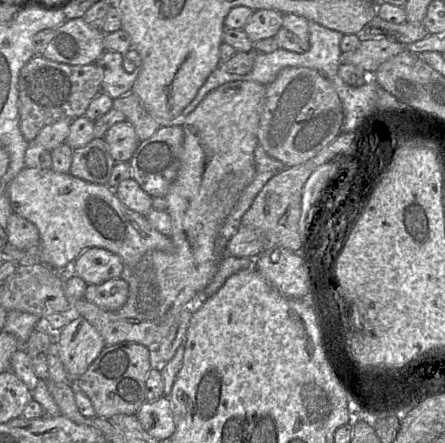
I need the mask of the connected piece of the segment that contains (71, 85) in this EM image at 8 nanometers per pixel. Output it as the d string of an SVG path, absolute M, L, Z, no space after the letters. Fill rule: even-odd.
M43 55L32 57L20 70L18 78L19 126L25 140L34 141L46 125L85 115L91 101L101 92L103 74L103 69L95 63L69 65L48 60Z

